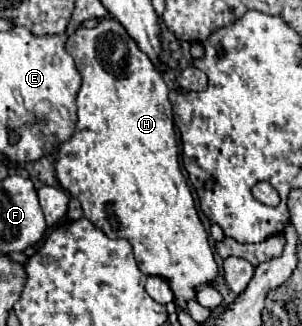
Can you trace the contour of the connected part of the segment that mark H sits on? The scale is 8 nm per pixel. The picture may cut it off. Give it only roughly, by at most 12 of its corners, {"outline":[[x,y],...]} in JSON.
{"outline":[[113,17],[83,81],[57,181],[185,309],[219,269],[169,87]]}

